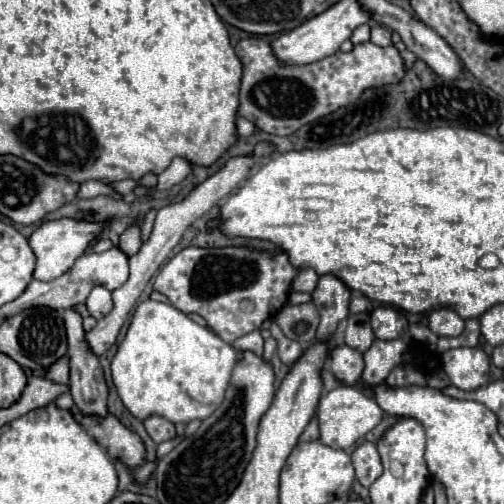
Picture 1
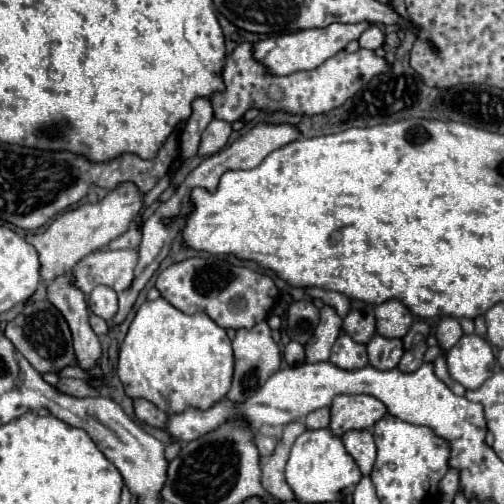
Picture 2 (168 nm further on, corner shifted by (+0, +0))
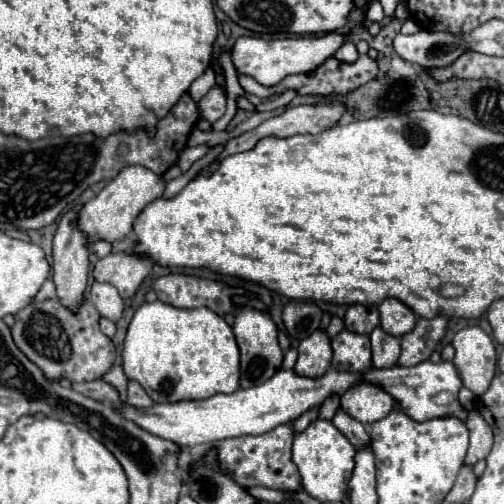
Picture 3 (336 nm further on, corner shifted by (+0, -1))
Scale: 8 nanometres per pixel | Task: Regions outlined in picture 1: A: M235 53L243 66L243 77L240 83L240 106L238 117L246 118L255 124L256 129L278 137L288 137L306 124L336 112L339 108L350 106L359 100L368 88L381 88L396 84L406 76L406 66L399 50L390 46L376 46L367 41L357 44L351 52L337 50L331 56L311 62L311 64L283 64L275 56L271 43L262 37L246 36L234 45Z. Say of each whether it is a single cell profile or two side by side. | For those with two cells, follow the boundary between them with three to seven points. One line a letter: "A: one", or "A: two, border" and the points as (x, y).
A: one

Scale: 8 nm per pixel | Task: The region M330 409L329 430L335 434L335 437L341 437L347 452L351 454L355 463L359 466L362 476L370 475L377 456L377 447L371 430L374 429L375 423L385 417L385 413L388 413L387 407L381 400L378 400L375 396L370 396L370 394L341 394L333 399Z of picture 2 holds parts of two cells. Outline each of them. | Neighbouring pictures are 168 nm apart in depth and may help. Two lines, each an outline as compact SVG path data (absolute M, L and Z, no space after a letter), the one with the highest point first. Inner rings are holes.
M341 394L330 405L329 430L342 437L348 430L374 429L375 423L388 413L385 404L370 394Z
M370 429L348 430L341 437L341 441L359 466L362 476L370 475L377 456L377 447L372 431Z

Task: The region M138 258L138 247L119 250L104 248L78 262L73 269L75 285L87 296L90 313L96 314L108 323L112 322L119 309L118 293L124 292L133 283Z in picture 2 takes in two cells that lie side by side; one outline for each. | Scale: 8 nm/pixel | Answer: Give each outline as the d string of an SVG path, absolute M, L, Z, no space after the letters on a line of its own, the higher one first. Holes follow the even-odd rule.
M138 247L100 249L81 259L74 267L75 285L86 296L98 285L109 286L115 293L124 292L133 283L138 258Z
M95 286L93 291L87 295L87 301L90 313L96 314L108 323L112 322L119 309L118 293L115 293L115 290L109 286Z

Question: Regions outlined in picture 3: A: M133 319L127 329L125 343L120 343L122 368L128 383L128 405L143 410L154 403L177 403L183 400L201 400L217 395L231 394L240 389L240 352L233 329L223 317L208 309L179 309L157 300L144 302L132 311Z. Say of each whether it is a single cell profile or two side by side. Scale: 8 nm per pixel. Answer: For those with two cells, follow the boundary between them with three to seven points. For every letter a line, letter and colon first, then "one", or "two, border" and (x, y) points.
A: two, border (130, 382), (132, 380), (137, 382), (154, 402)

